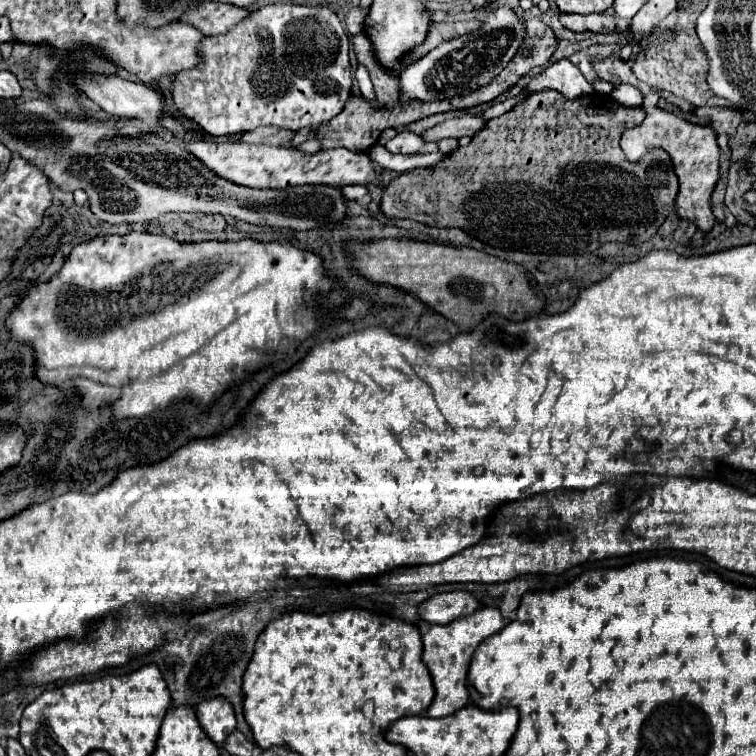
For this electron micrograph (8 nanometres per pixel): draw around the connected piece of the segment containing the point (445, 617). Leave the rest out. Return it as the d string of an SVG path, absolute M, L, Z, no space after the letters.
M449 591L449 593L439 593L431 597L427 603L421 605L419 615L421 619L437 625L451 623L453 619L473 615L481 603L467 591Z

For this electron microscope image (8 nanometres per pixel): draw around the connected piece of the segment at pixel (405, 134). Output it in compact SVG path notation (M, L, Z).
M401 131L385 143L385 149L389 149L391 153L413 155L413 153L419 153L423 149L423 145L425 145L425 141L421 139L421 135L411 133L411 131Z

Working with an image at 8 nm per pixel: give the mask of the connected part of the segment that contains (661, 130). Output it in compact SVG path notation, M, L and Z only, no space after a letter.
M651 91L643 97L643 109L647 111L647 117L639 127L625 131L621 139L621 149L629 161L637 161L641 155L647 153L647 149L653 147L661 147L663 151L667 151L673 159L675 173L679 179L679 193L677 193L679 217L689 223L695 223L703 233L709 233L715 225L715 217L711 211L711 193L719 179L719 145L715 131L711 127L691 125L689 121L659 109L655 105L657 97L659 91Z

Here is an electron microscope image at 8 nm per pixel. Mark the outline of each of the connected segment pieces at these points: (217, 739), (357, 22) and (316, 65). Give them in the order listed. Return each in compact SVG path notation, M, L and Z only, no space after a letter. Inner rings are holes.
M211 699L201 703L197 707L197 719L203 731L207 731L207 737L219 747L235 731L235 715L227 699Z
M353 7L347 15L345 15L345 25L347 25L347 31L351 35L355 35L357 31L363 31L363 23L365 23L365 17L367 17L367 9L363 7Z
M281 1L281 3L271 3L271 5L263 5L255 11L251 11L251 15L247 15L241 23L235 25L235 29L221 33L221 35L205 35L203 41L199 43L199 55L201 55L201 63L197 63L197 67L193 69L185 69L173 75L173 87L171 87L171 95L175 101L175 109L191 119L193 123L197 123L207 135L211 137L227 137L227 135L237 135L237 133L247 133L253 131L261 125L275 125L275 127L283 127L283 129L293 129L299 131L303 127L315 127L321 125L325 121L331 121L335 115L339 115L351 95L351 87L353 87L353 79L351 79L351 63L349 63L349 37L345 33L345 27L341 23L341 19L337 17L337 13L323 5L323 7L315 7L315 5L303 5L303 3L291 3L291 1Z

